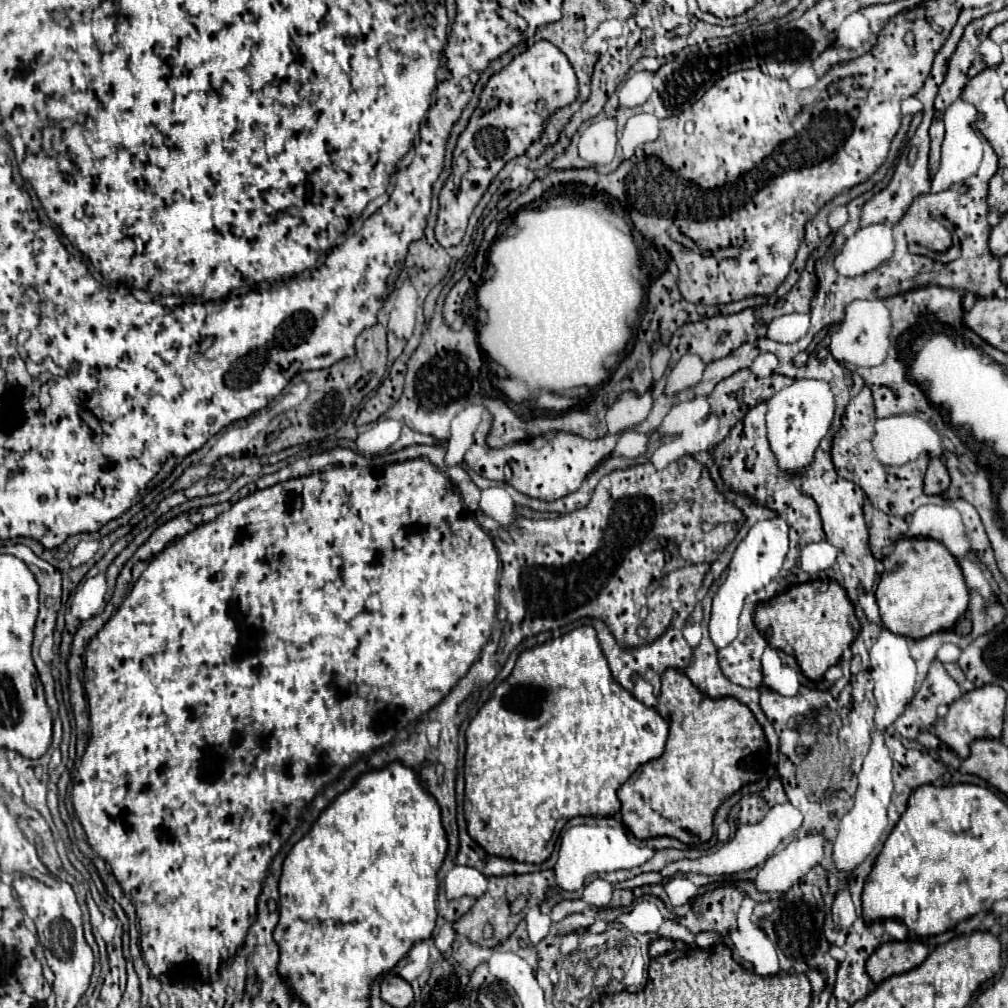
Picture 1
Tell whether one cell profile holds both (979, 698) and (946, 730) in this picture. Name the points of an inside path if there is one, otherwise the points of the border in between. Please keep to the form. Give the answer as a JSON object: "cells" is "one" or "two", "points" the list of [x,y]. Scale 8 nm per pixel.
{"cells":"one","points":[[962,719]]}

